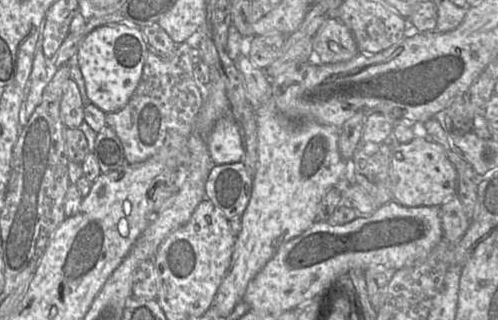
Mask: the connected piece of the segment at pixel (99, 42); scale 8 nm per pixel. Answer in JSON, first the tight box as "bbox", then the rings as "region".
{"bbox":[76,24,147,113],"region":[[[107,24],[92,30],[84,38],[76,54],[91,103],[104,113],[117,112],[124,108],[141,80],[147,48],[139,27]]]}

